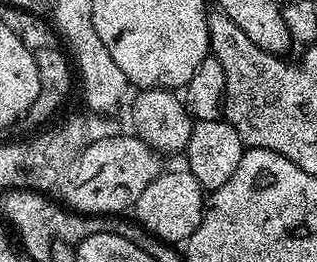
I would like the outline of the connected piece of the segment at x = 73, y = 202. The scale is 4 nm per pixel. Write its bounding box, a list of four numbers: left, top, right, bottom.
[61,135,165,214]

